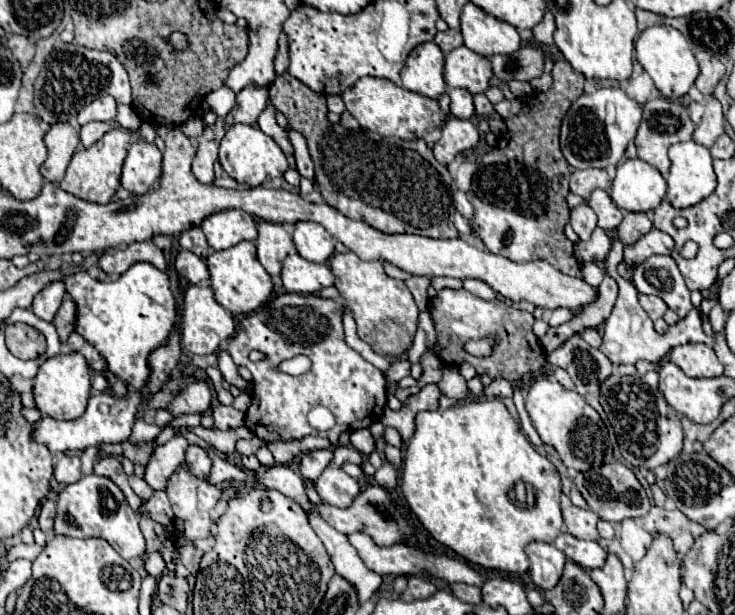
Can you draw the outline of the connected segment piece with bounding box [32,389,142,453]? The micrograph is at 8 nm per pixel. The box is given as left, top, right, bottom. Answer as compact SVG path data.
M128 389L128 397L120 399L110 393L98 393L88 399L88 409L82 417L72 421L56 421L52 417L42 417L32 425L32 439L48 447L50 453L64 453L72 449L88 449L98 447L102 443L124 443L130 437L130 429L134 425L134 413L142 405L142 395L134 389Z

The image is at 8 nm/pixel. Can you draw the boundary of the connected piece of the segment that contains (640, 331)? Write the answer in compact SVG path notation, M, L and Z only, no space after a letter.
M615 238L612 241L612 247L607 257L606 274L610 277L614 277L618 281L618 287L620 287L620 293L618 293L618 299L616 299L616 305L610 313L610 317L606 319L604 323L604 335L602 335L602 345L600 345L600 351L614 363L614 365L634 365L636 361L650 361L650 363L658 363L664 355L670 353L670 349L674 349L676 345L684 345L684 343L698 343L702 342L708 346L714 346L714 338L712 336L704 335L702 333L702 319L700 319L700 313L696 311L696 307L693 307L692 311L680 319L678 323L670 325L670 329L666 333L656 333L654 331L654 323L652 319L648 317L648 313L644 313L644 309L640 307L638 303L638 291L634 289L634 285L630 285L626 279L622 279L618 275L617 266L618 263L623 260L624 245L622 242Z

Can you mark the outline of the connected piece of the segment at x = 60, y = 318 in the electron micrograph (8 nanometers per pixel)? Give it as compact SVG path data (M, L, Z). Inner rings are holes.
M66 295L64 301L62 301L62 307L58 309L56 317L54 317L54 327L58 331L58 337L62 343L68 341L68 335L74 331L74 325L76 325L76 305L74 301Z

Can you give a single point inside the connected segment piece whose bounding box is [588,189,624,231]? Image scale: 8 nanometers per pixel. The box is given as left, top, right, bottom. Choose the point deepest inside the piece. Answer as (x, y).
(609, 216)

